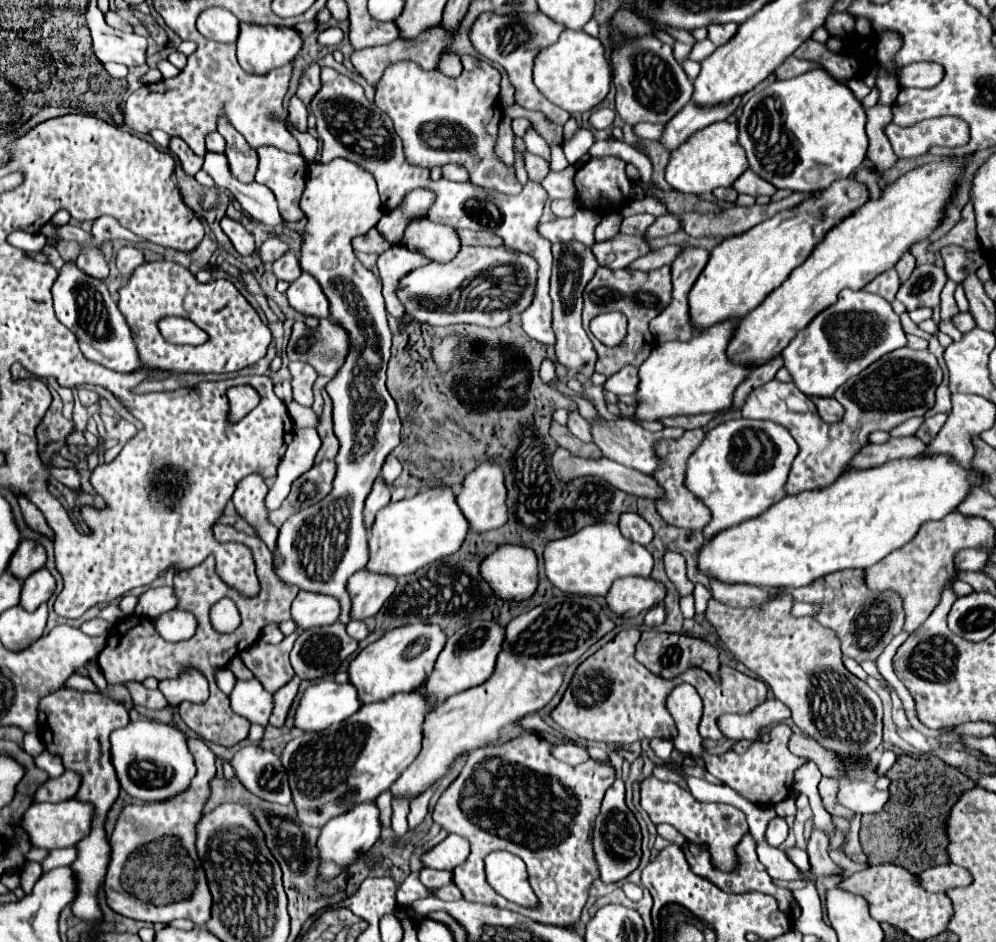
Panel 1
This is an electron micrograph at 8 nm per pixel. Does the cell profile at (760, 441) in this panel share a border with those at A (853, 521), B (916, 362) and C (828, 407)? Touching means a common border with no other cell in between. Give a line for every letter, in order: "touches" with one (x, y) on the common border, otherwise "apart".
A: touches (745, 520)
B: touches (792, 438)
C: apart

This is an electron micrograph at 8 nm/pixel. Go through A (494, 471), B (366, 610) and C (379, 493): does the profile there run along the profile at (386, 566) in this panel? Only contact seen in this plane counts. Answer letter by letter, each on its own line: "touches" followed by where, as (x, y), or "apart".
A: touches (462, 513)
B: touches (380, 573)
C: touches (375, 516)

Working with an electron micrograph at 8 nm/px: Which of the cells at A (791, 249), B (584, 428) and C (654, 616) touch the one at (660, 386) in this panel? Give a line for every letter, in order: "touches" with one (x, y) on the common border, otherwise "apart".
A: touches (716, 322)
B: apart
C: apart

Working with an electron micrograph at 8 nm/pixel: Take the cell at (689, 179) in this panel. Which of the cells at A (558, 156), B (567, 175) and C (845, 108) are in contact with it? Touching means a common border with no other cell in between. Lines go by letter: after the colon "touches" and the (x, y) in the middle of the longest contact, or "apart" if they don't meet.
A: apart
B: apart
C: touches (741, 146)

